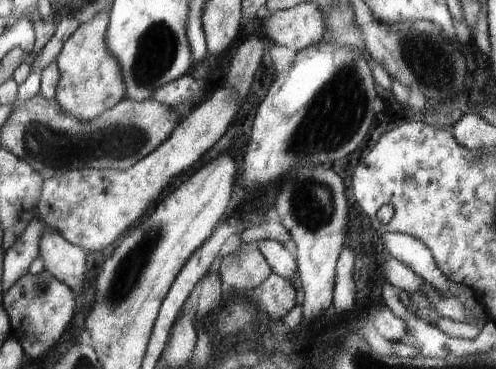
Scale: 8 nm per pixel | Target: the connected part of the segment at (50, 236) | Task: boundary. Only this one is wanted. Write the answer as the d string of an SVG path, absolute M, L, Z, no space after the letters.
M51 224L44 229L42 235L42 258L44 259L45 269L53 272L60 282L66 283L79 294L86 274L86 255L87 252L79 246L70 244L61 234L60 231Z

